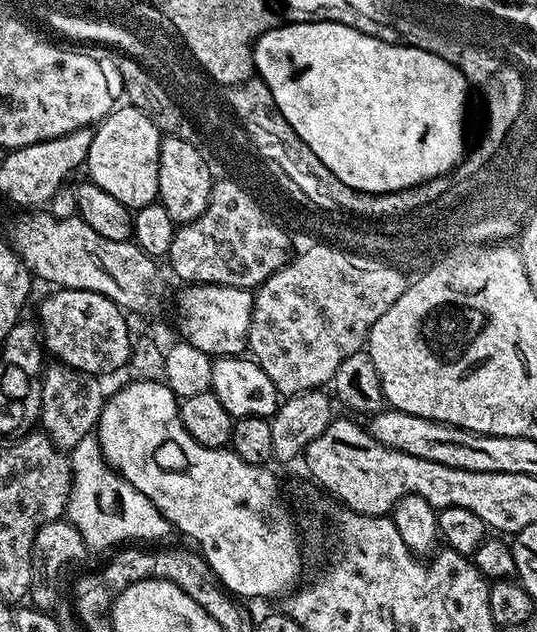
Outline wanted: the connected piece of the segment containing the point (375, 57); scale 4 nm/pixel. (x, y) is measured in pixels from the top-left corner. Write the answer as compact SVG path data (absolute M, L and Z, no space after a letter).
M325 19L320 25L296 25L296 29L280 29L280 33L262 35L256 41L254 47L254 63L266 83L274 83L273 94L280 101L280 109L285 115L289 115L294 126L294 131L299 131L300 136L305 136L320 153L322 163L334 171L342 179L345 190L366 191L367 193L393 193L420 185L423 181L429 181L435 177L442 177L455 170L456 166L466 156L466 144L464 145L464 100L470 94L468 80L462 75L462 71L452 62L434 55L430 51L422 51L413 45L397 43L391 45L380 37L371 37L352 25L343 25L340 21Z

